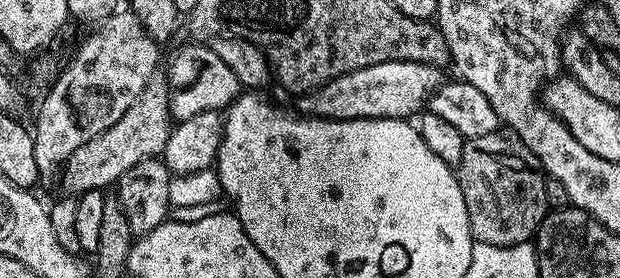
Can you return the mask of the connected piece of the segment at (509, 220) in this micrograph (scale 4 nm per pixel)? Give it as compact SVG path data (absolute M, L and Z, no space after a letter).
M500 128L487 136L466 139L461 152L461 162L457 167L459 187L465 196L465 208L469 212L471 236L475 242L494 246L516 246L522 242L531 242L543 217L549 213L545 184L547 178L537 156L525 148L525 144L516 134Z

